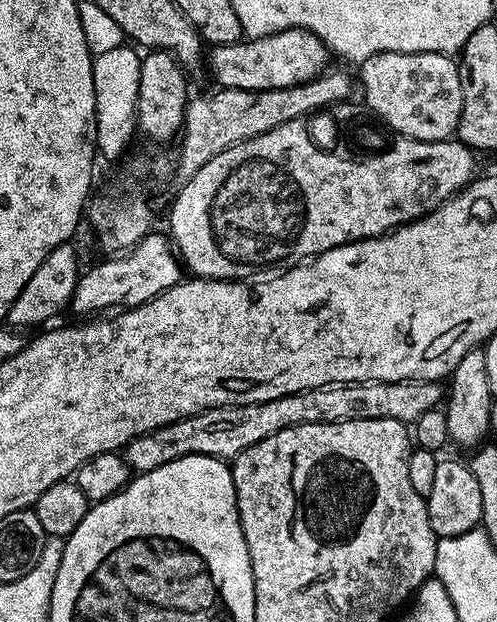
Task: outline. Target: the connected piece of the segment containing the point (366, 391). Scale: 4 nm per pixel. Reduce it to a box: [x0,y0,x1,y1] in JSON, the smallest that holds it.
[122,381,441,475]

